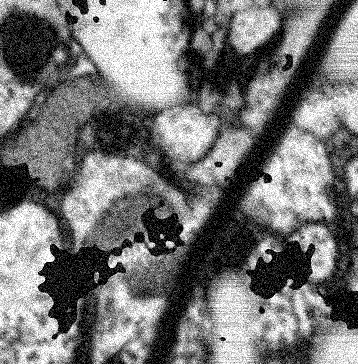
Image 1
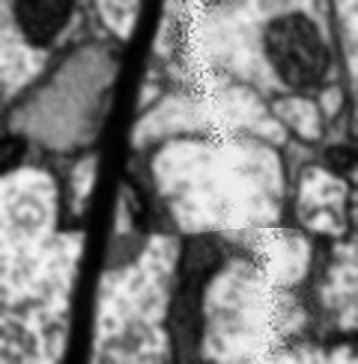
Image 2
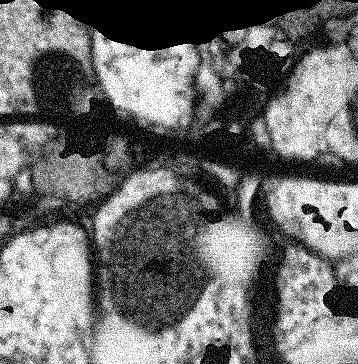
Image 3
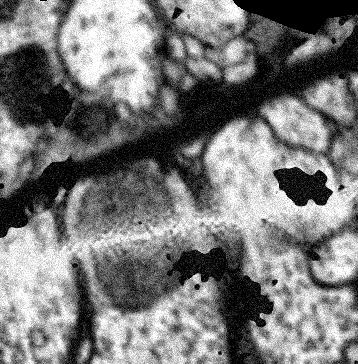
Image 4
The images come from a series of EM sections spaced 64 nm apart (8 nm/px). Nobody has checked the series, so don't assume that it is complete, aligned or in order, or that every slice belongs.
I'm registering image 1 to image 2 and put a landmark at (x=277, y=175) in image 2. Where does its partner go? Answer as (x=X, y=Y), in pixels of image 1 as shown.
(x=324, y=165)

